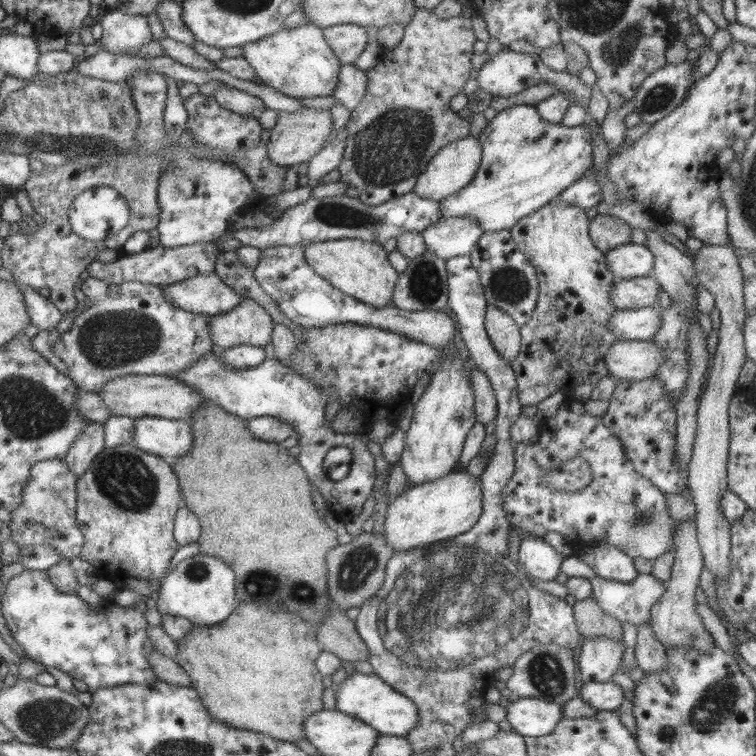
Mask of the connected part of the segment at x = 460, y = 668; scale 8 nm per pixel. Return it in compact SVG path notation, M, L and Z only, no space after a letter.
M455 255L447 258L444 263L448 274L447 311L458 327L457 335L464 342L469 360L486 374L496 398L495 449L490 454L483 474L478 478L483 495L483 510L475 524L463 534L393 553L386 564L382 587L360 604L354 620L355 630L367 647L367 660L373 669L372 673L385 684L392 686L393 690L409 698L417 709L415 726L403 736L411 754L423 754L427 750L433 750L435 746L441 747L445 742L450 746L453 738L459 736L467 724L487 719L483 696L499 668L512 667L518 656L534 646L553 644L576 652L583 640L577 630L572 606L561 597L555 597L531 585L520 567L510 564L506 546L507 531L511 528L504 515L501 492L505 490L505 484L510 481L515 470L509 426L522 407L518 403L516 378L508 362L497 354L485 332L484 314L487 302L476 268L471 264L468 255Z

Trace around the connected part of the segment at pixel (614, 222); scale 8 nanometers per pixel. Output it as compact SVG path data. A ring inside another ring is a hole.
M607 213L595 215L589 224L589 239L597 250L606 253L609 249L630 242L631 227L619 217Z

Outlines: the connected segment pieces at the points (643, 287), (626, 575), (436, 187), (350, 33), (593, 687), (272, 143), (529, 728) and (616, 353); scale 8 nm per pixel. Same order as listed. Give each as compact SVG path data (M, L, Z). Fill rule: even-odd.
M650 276L615 280L608 290L609 303L617 309L656 307L657 281Z
M595 543L579 549L576 555L601 578L631 582L637 577L631 558L614 546Z
M465 136L448 142L442 146L431 160L428 160L426 167L419 173L413 192L421 197L436 201L448 194L456 193L462 186L465 186L478 169L481 158L481 147L476 137Z
M337 24L322 30L326 45L333 51L341 66L352 64L367 40L367 30L355 24Z
M611 680L607 682L584 682L578 685L578 694L583 702L597 711L615 711L624 698L622 689Z
M302 108L297 112L278 112L276 123L270 128L265 145L268 159L279 166L294 166L306 163L316 152L331 130L329 109Z
M518 697L506 706L511 729L522 737L549 734L562 717L562 706L538 698Z
M617 339L604 356L605 368L615 380L650 378L663 361L664 350L648 340Z

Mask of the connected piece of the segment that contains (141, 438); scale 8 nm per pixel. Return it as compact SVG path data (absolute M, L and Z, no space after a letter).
M136 418L131 445L172 465L193 448L193 432L190 423L183 419Z

